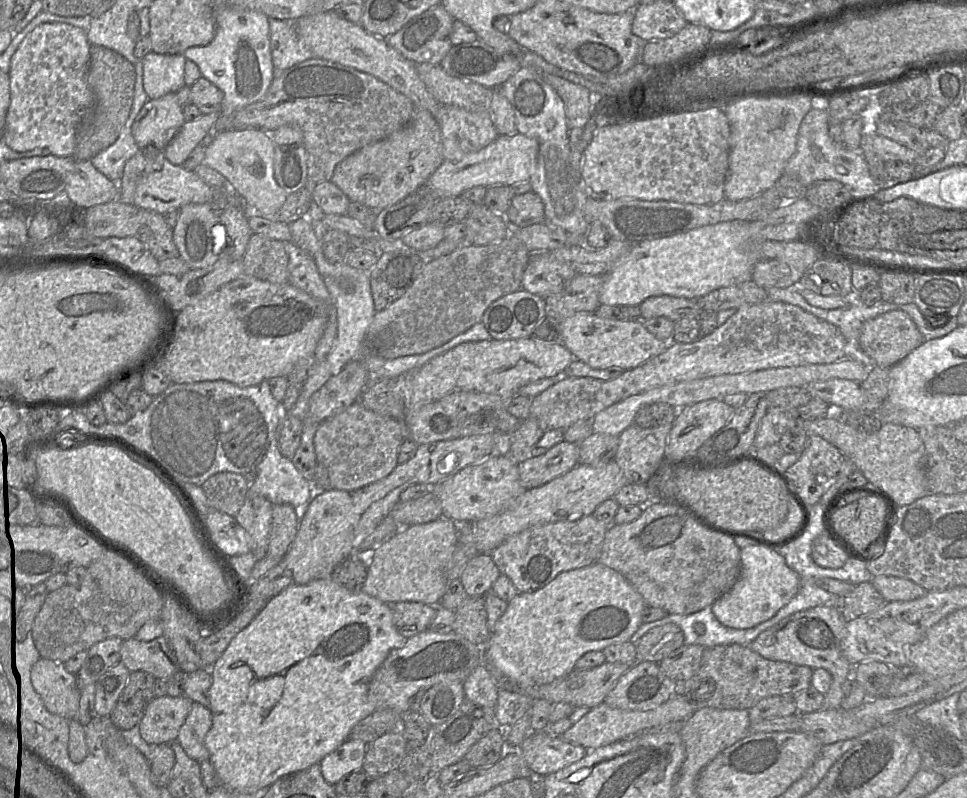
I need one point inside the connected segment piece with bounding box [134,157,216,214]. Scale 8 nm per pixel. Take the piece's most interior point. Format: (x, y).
(173, 186)

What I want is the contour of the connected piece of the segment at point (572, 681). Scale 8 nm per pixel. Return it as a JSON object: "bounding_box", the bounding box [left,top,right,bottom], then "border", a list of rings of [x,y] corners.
{"bounding_box":[487,662,632,708],"border":[[[605,662],[591,669],[577,670],[555,679],[547,684],[519,685],[515,680],[502,672],[487,667],[497,686],[497,689],[505,689],[510,692],[519,693],[533,700],[547,700],[551,703],[568,703],[574,707],[593,708],[602,703],[607,694],[613,689],[618,679],[626,673],[632,664]]]}

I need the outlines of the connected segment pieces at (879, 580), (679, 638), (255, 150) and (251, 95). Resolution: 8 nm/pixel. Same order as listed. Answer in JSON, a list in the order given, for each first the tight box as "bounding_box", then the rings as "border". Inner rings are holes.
[{"bounding_box":[871,576,928,602],"border":[[[873,576],[871,583],[887,602],[911,601],[928,592],[920,585],[895,576]]]},{"bounding_box":[635,623,683,663],"border":[[[666,623],[654,627],[635,644],[637,660],[659,663],[683,644],[683,631],[677,624]]]},{"bounding_box":[203,128,288,218],"border":[[[258,128],[231,129],[216,133],[208,145],[203,164],[220,172],[226,179],[226,186],[242,198],[248,218],[251,215],[275,217],[278,214],[288,194],[278,185],[274,177],[274,145],[269,135]]]},{"bounding_box":[184,7,274,124],"border":[[[222,7],[215,11],[216,32],[213,40],[206,46],[194,46],[184,51],[187,60],[194,62],[204,78],[218,87],[224,94],[219,116],[214,120],[216,124],[221,115],[229,115],[254,102],[259,101],[267,92],[274,79],[268,17],[257,11]]]}]

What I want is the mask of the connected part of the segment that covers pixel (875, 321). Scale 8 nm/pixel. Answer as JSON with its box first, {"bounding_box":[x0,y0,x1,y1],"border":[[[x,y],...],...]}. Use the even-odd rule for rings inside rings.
{"bounding_box":[859,311,923,368],"border":[[[889,311],[864,323],[861,328],[859,345],[872,360],[873,366],[890,368],[905,359],[923,343],[923,337],[916,324],[903,311]]]}

